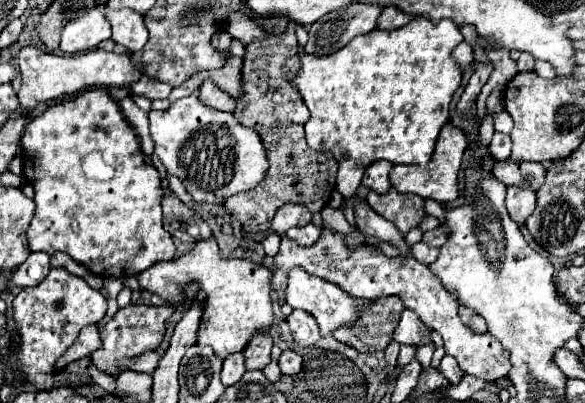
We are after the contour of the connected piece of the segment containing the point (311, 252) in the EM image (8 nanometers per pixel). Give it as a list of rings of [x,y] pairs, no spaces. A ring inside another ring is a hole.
[[[323,226],[321,238],[313,246],[307,246],[307,248],[299,246],[295,240],[283,236],[281,248],[275,256],[275,270],[273,270],[273,292],[277,294],[279,306],[285,304],[287,276],[293,266],[301,266],[311,276],[323,278],[357,298],[375,300],[375,298],[383,298],[383,296],[399,296],[409,310],[413,310],[427,326],[431,326],[435,332],[439,332],[443,336],[445,352],[449,356],[453,356],[459,362],[461,370],[469,376],[495,382],[499,378],[505,378],[507,372],[511,370],[507,350],[503,350],[501,344],[491,334],[471,332],[461,322],[461,318],[457,314],[459,304],[455,300],[451,300],[451,294],[443,288],[443,284],[439,284],[439,280],[435,280],[429,266],[415,260],[413,256],[387,258],[381,250],[377,250],[369,244],[349,248],[343,242],[343,234],[333,232],[327,226]]]

